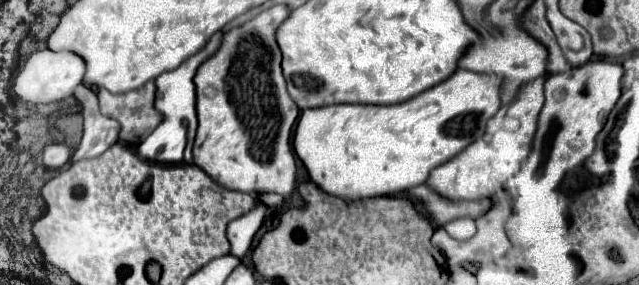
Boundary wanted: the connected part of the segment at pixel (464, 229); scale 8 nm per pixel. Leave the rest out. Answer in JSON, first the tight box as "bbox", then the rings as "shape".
{"bbox":[445,219,477,241],"shape":[[[463,219],[463,221],[453,221],[451,225],[447,225],[445,231],[457,241],[467,241],[477,233],[477,227],[471,219]]]}

